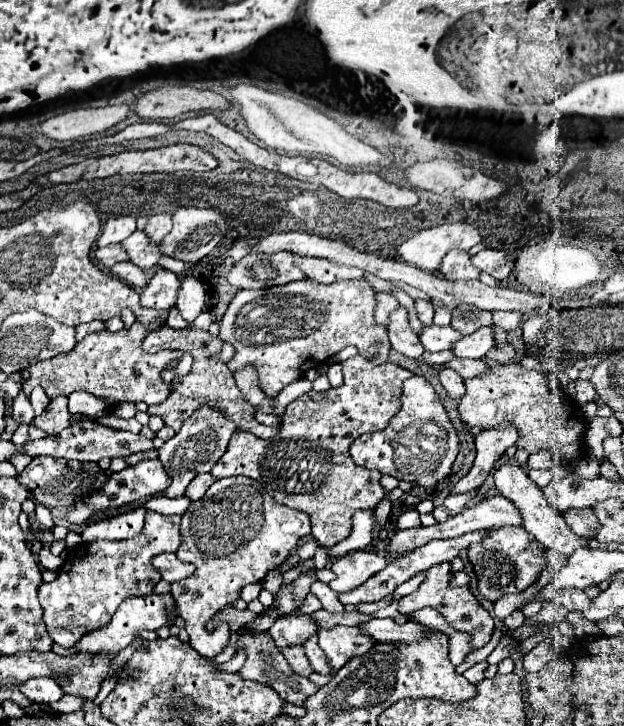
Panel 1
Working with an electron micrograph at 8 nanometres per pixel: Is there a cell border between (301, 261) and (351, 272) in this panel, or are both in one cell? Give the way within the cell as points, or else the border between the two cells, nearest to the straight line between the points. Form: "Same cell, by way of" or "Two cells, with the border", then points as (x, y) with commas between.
Same cell, by way of (324, 265)

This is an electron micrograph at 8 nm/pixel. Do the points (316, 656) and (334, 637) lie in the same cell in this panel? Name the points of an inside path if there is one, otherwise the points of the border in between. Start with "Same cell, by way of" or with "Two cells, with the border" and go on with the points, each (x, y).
Two cells, with the border (316, 637), (318, 638), (318, 645), (327, 655), (328, 661), (335, 672)

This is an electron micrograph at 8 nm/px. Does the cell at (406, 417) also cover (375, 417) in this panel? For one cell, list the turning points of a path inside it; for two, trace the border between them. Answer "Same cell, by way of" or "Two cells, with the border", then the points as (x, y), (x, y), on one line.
Two cells, with the border (382, 472), (359, 466), (351, 458), (349, 448), (359, 436), (384, 430), (388, 426), (391, 418), (397, 414), (401, 407), (403, 384), (414, 375)

